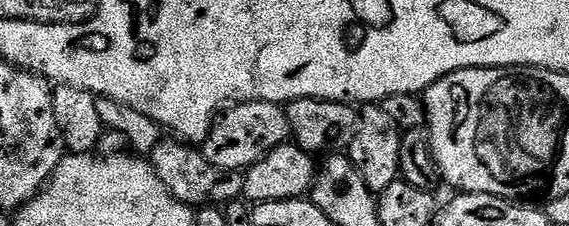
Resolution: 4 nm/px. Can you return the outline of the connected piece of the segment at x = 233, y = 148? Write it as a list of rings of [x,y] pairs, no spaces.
[[[239,102],[231,105],[211,125],[210,132],[205,135],[200,149],[202,155],[217,170],[223,172],[239,170],[240,172],[259,162],[269,150],[274,150],[277,146],[283,145],[287,141],[288,133],[289,126],[286,123],[285,111],[279,103]]]

